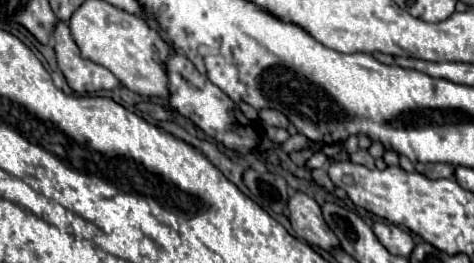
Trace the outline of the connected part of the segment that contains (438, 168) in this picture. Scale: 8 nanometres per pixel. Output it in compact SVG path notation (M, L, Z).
M429 163L429 171L427 171L427 177L429 179L441 179L441 177L447 177L451 179L453 177L453 167L447 165L447 163Z

